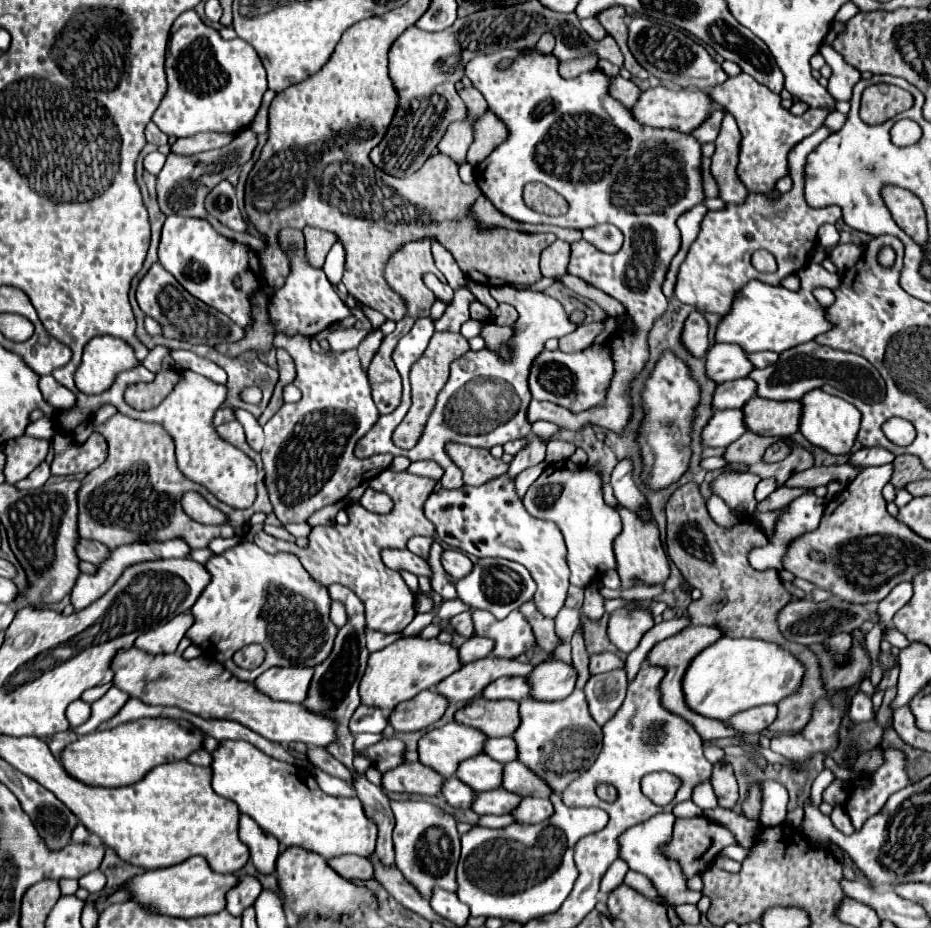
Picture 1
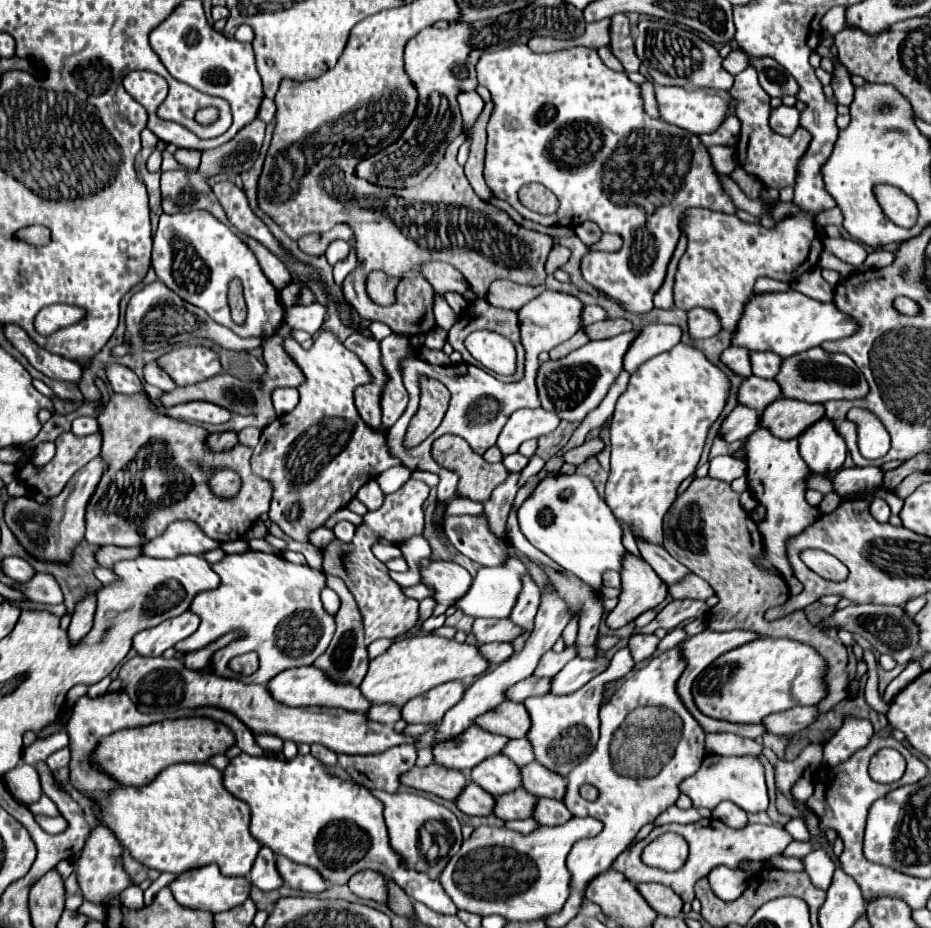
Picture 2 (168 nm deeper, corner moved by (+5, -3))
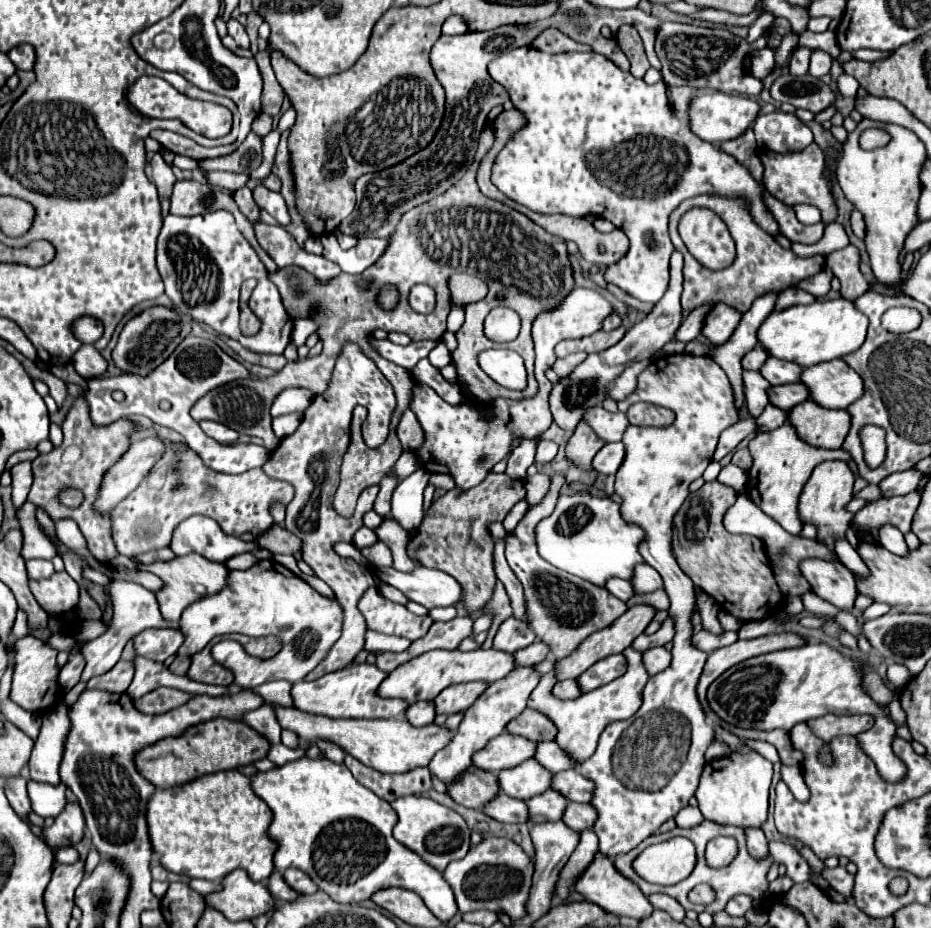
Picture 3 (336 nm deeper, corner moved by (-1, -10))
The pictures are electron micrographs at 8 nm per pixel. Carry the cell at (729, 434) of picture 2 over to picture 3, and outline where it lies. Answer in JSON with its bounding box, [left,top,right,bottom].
[754,404,788,434]

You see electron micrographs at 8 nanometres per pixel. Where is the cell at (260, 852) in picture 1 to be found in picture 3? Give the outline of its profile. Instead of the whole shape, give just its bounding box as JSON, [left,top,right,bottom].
[268,872,298,902]

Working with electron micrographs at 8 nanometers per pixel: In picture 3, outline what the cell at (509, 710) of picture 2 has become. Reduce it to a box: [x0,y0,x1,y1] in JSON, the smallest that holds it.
[506,708,556,742]

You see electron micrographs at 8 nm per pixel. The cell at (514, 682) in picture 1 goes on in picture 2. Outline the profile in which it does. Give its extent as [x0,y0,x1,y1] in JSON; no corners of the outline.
[508,677,550,703]

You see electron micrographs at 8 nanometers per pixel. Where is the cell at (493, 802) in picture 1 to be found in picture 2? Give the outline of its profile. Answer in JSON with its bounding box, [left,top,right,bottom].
[494,789,538,821]

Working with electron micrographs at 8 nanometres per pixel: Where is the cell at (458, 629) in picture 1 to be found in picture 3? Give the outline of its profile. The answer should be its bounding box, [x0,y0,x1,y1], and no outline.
[492,616,536,654]

